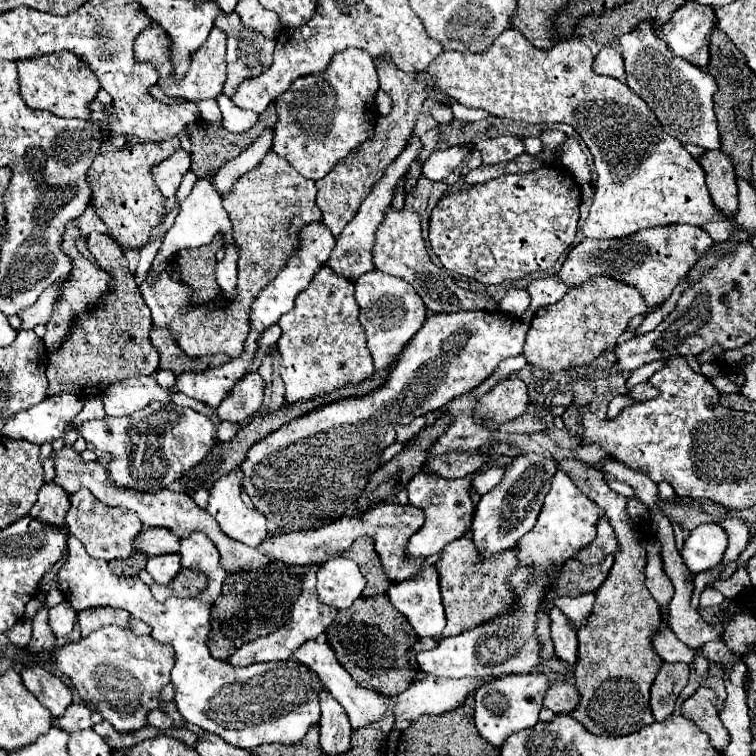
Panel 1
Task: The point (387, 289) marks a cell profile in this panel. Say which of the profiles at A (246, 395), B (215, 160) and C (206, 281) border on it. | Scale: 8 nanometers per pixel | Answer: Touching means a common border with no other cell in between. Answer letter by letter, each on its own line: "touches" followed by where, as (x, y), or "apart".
A: apart
B: apart
C: apart

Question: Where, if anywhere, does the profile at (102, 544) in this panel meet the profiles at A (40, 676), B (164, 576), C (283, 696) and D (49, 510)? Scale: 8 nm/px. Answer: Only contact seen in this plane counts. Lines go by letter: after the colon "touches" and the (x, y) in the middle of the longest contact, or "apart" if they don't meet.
A: apart
B: apart
C: touches (85, 549)
D: touches (67, 511)

